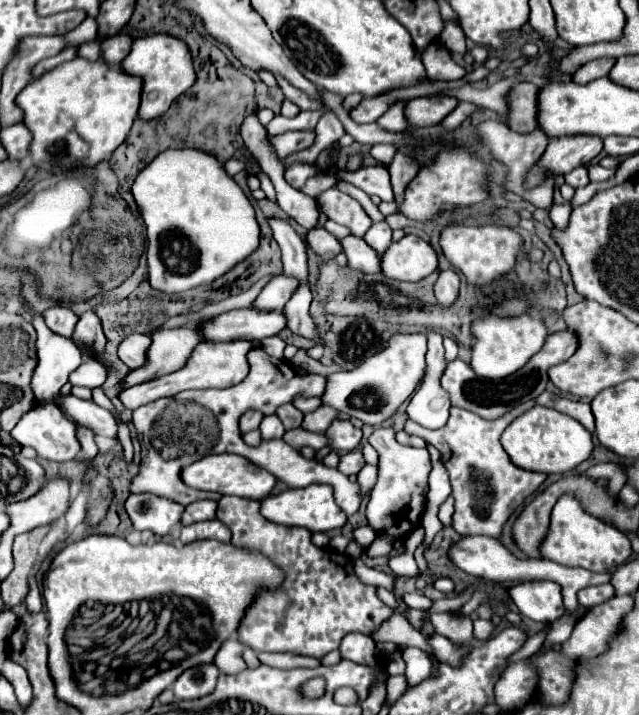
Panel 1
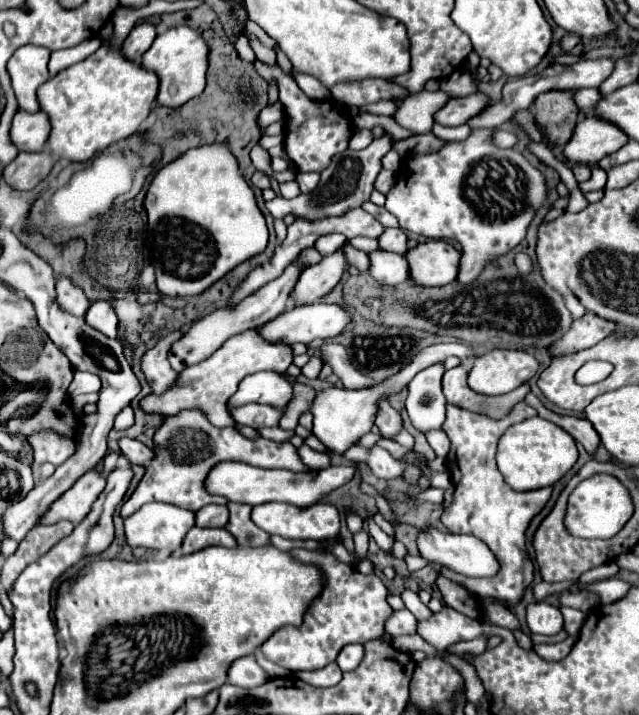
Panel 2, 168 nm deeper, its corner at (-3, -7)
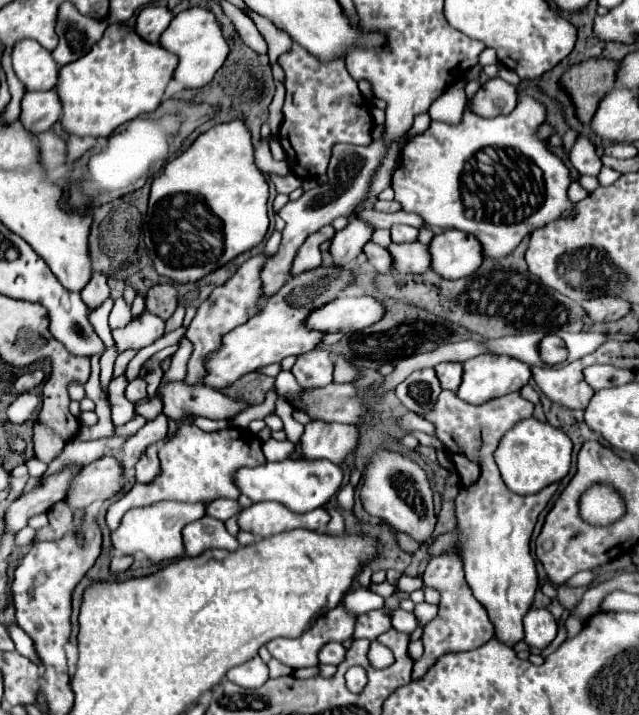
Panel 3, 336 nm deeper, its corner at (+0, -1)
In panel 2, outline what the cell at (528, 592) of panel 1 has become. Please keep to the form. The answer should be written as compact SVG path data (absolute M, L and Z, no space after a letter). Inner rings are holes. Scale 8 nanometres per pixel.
M531 603L527 607L527 627L531 633L557 635L563 627L563 615L549 603Z

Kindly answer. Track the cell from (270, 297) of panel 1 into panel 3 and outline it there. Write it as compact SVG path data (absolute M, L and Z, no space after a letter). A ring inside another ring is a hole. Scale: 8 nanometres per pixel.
M358 217L352 223L348 223L348 227L344 227L342 231L336 231L330 245L332 265L346 267L362 253L362 247L370 241L370 237L372 227L366 227L366 223L362 223Z

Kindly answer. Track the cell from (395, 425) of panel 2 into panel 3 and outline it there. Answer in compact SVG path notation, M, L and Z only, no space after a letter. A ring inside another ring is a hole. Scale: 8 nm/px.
M406 413L406 415L398 417L398 425L400 425L402 429L420 429L420 431L424 431L424 433L428 433L428 435L436 435L436 433L434 433L434 423L422 419L422 417L416 415L416 413Z

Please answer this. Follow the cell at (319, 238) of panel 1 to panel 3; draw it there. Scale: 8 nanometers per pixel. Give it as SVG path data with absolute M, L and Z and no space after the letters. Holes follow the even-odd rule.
M368 241L368 243L364 245L364 253L366 253L366 257L368 257L368 263L372 263L378 273L390 271L392 263L390 263L390 255L388 255L388 251L386 251L384 247Z

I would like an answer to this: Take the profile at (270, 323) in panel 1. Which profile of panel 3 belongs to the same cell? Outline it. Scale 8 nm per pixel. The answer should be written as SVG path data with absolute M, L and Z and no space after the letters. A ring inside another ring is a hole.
M336 297L314 309L304 325L320 333L350 333L376 323L382 317L382 303L374 297Z

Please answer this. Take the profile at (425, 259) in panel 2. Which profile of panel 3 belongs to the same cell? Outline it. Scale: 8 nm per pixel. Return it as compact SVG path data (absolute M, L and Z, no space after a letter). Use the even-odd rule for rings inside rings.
M458 229L436 235L430 245L430 269L444 279L462 279L474 273L482 263L478 239Z

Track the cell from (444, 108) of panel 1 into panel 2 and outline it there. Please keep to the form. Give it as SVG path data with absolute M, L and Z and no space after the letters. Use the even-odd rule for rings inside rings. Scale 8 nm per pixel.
M481 91L467 95L467 97L455 97L441 111L437 111L435 121L441 125L447 125L447 127L465 125L469 119L483 113L489 107L489 103L491 103L491 99Z

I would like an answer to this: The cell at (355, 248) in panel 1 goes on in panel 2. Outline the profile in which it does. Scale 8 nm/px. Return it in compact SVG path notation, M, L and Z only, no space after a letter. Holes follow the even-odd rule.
M379 249L369 253L369 259L369 273L375 277L375 281L383 285L399 285L401 281L409 281L409 263L405 263L405 255Z

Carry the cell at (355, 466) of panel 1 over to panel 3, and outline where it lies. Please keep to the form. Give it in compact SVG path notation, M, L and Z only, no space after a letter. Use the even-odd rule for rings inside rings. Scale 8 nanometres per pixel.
M286 459L278 463L264 463L258 467L242 467L234 473L234 485L246 497L256 501L280 501L294 513L312 511L334 497L342 485L342 469L330 461L310 461L310 459Z

